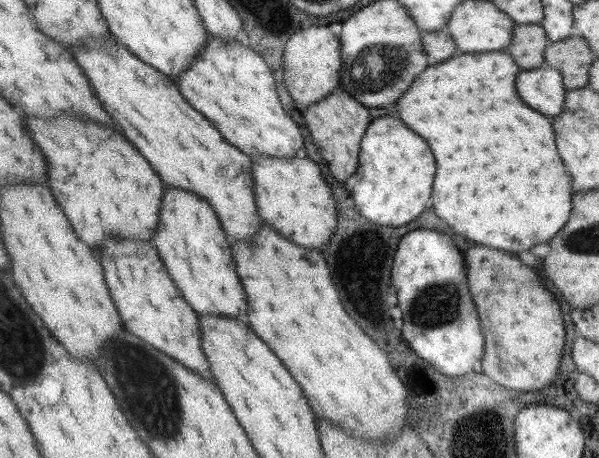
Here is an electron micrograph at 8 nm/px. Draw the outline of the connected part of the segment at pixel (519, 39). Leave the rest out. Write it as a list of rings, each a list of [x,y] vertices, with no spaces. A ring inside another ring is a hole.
[[[540,24],[515,25],[510,44],[503,50],[514,58],[520,70],[534,70],[543,66],[542,52],[548,43],[546,31]]]

